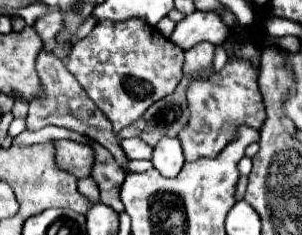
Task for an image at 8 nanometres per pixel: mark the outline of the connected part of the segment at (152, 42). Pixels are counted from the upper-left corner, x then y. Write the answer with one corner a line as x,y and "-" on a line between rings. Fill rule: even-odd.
99,21
67,57
69,73
81,83
97,109
111,121
117,135
123,127
137,121
155,101
171,95
183,77
183,49
175,47
161,33
139,21

